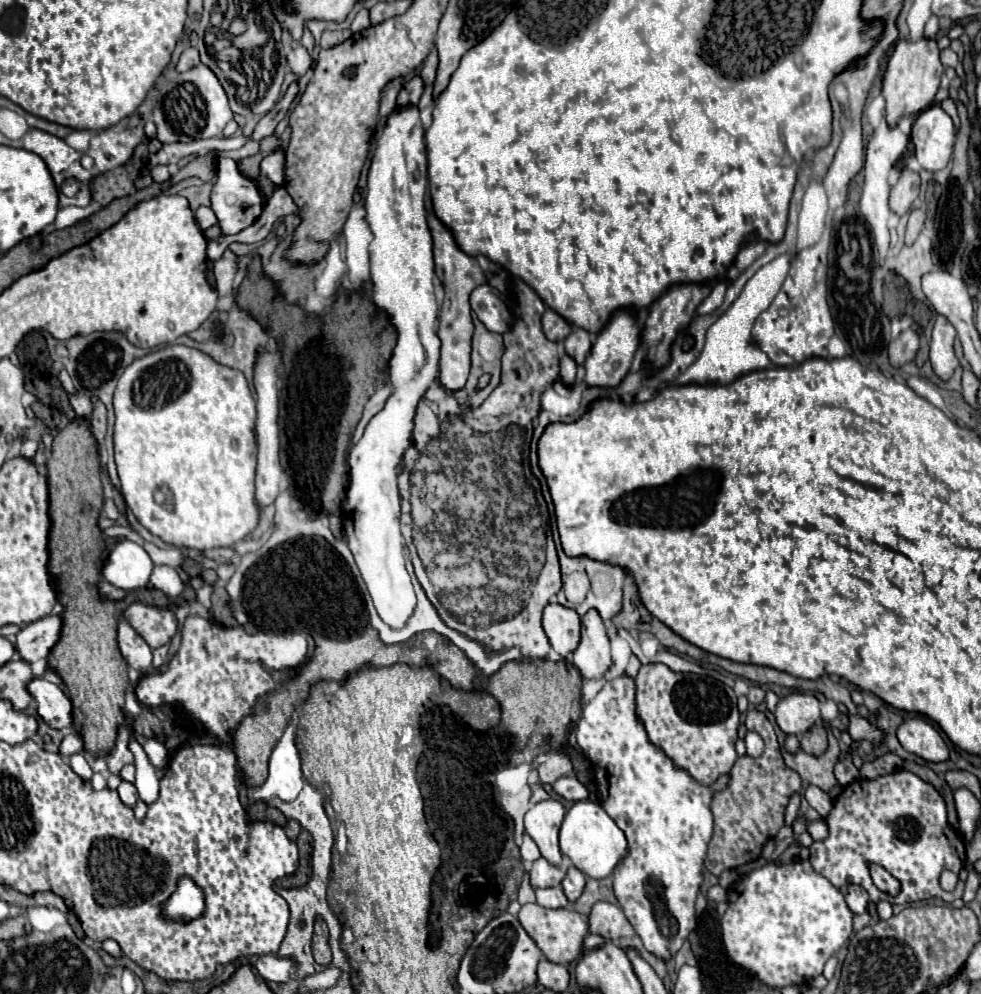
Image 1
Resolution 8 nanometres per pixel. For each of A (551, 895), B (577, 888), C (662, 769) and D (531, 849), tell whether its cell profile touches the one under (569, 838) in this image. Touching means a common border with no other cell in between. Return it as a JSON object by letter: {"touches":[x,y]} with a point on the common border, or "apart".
{"A":"apart","B":{"touches":[578,869]},"C":{"touches":[623,833]},"D":"apart"}

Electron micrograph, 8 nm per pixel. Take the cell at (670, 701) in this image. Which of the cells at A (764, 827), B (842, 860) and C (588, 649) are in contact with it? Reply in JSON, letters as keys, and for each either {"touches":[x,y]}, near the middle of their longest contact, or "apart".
{"A":{"touches":[733,765]},"B":"apart","C":"apart"}

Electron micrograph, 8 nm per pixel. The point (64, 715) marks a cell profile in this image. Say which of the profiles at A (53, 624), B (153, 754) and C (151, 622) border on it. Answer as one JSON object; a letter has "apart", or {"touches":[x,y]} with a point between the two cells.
{"A":{"touches":[51,682]},"B":"apart","C":"apart"}

